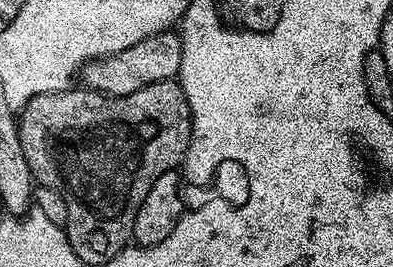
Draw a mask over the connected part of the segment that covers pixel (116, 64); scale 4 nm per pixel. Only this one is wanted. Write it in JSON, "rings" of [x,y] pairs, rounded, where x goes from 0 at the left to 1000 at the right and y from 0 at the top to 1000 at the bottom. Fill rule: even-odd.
{"rings":[[[430,112],[382,127],[382,142],[361,142],[361,157],[341,157],[341,172],[288,210],[270,210],[262,225],[237,225],[211,258],[209,315],[270,360],[318,360],[341,352],[341,337],[361,337],[361,322],[382,322],[382,307],[448,300],[461,247],[463,157],[445,116]]]}

